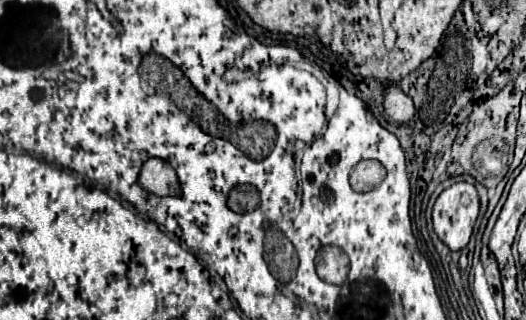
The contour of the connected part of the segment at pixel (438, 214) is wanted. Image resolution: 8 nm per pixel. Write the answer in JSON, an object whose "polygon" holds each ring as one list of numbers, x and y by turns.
{"polygon":[[454,184,444,190,434,204,434,232,450,250,462,250,470,242,478,210,480,200,474,184]]}

